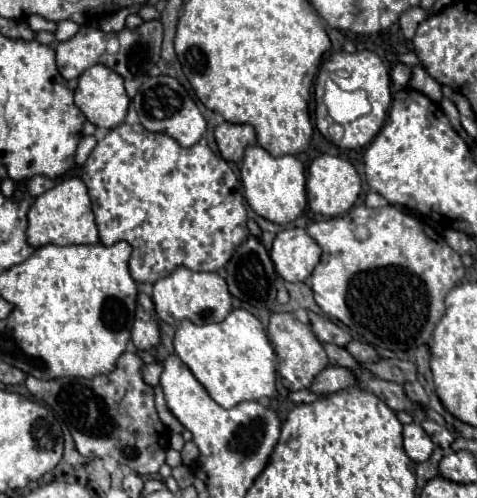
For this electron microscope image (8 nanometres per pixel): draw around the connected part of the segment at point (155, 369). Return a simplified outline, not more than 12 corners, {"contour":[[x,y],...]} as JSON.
{"contour":[[159,363],[143,365],[143,379],[147,385],[157,385],[161,375]]}

